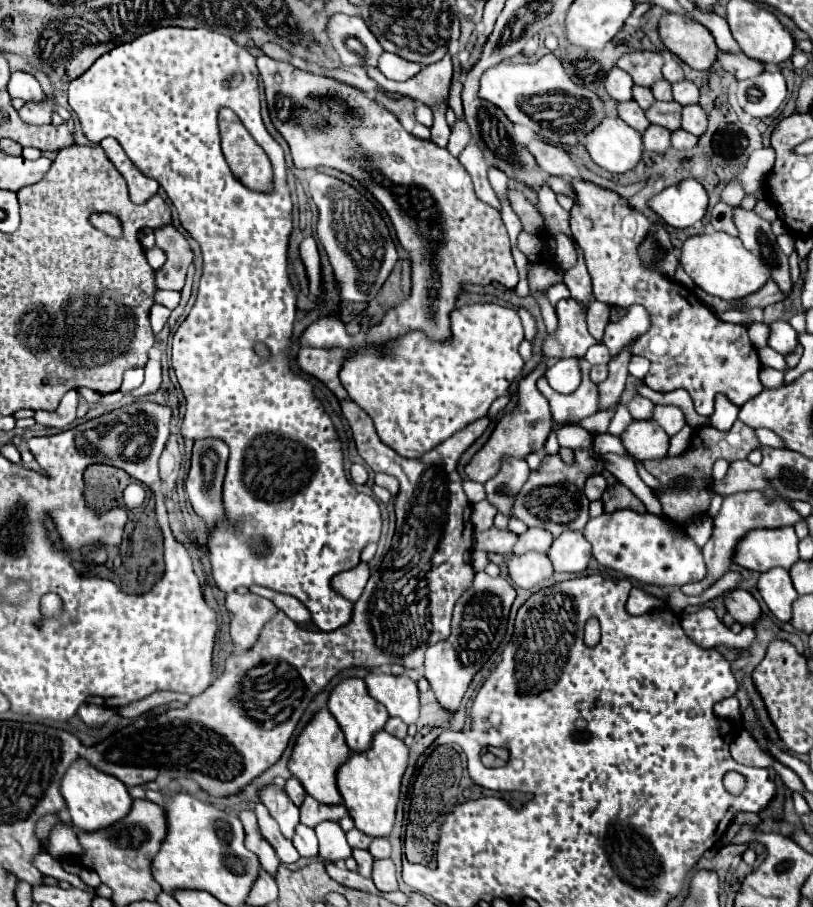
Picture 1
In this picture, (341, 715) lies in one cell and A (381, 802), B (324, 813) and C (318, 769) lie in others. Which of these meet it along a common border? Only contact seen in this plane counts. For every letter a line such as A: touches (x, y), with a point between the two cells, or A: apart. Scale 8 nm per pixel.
A: touches (371, 744)
B: apart
C: touches (341, 729)

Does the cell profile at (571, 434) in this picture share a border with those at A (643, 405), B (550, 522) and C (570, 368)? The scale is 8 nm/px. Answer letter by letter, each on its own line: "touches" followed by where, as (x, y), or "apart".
A: apart
B: touches (583, 448)
C: apart

